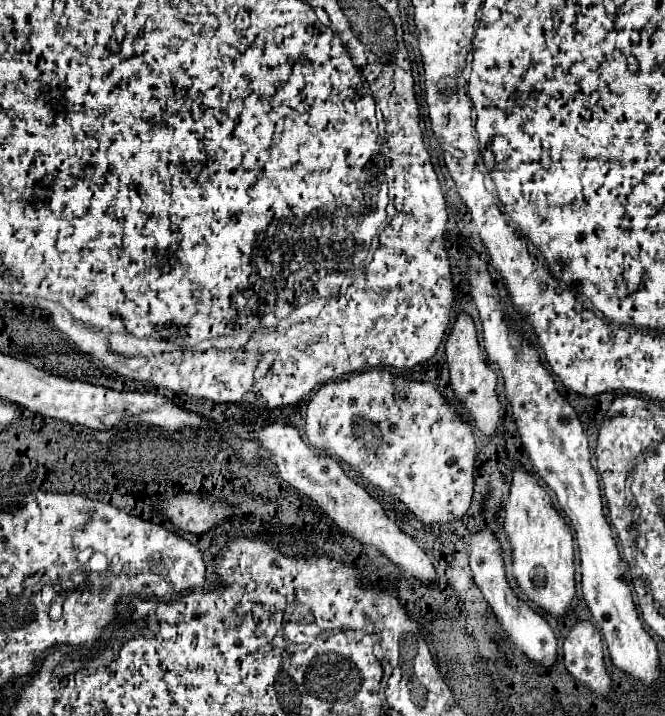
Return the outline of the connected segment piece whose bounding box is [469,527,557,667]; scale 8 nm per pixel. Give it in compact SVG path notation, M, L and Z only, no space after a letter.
M479 529L471 535L471 543L469 543L469 565L473 571L473 579L477 583L477 587L483 591L487 603L491 605L491 609L495 611L499 623L503 625L503 629L507 631L507 635L511 637L511 641L521 647L525 651L525 655L541 667L549 667L555 663L557 659L557 639L553 629L549 627L549 623L535 611L531 609L517 593L515 589L509 585L507 581L507 573L505 573L505 561L501 555L501 543L499 539L493 535L491 529Z

